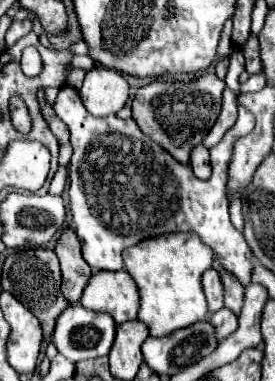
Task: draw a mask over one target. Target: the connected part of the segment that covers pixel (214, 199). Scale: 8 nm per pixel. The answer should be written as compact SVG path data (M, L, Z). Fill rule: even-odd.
M70 85L60 87L54 109L56 115L70 129L70 143L74 149L72 161L68 165L68 197L72 225L78 239L82 241L82 255L94 273L100 269L122 269L122 249L132 247L142 239L190 231L196 233L202 243L214 251L216 261L228 273L234 273L244 285L250 283L252 251L244 241L244 235L238 233L230 223L228 195L224 191L226 167L228 157L232 153L234 137L246 135L246 131L254 125L252 115L248 115L244 107L238 109L236 125L214 147L214 171L208 181L200 181L188 165L176 161L164 147L144 135L132 119L118 119L116 115L90 115L82 105L78 91ZM112 163L120 169L112 169ZM110 175L112 179L104 185L106 177ZM144 175L148 177L148 181L142 183L142 187L132 187L134 179L142 179ZM98 185L102 185L104 189L98 189ZM128 187L134 189L132 195L122 195L122 191L126 191Z

